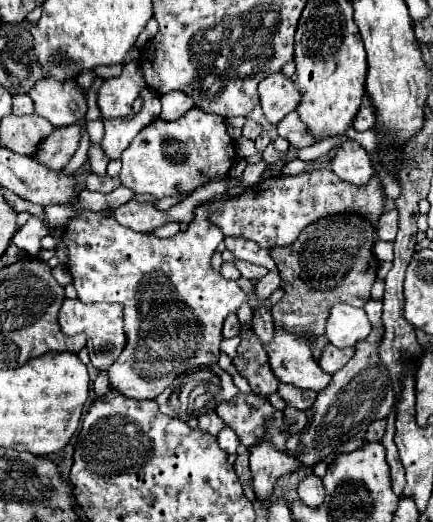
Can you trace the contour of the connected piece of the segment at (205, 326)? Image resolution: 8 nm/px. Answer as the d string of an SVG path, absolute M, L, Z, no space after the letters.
M201 208L195 210L197 216L195 220L187 226L185 232L179 232L177 236L173 238L157 238L153 234L141 234L141 232L133 232L129 228L123 228L117 224L117 220L113 218L113 212L109 210L101 210L101 212L93 212L93 210L75 210L73 216L69 218L67 222L67 230L65 230L65 242L67 242L67 268L73 276L73 286L79 294L79 300L83 304L95 304L95 303L122 303L125 304L125 334L127 334L127 348L121 352L121 356L117 358L115 364L111 364L107 368L107 378L109 378L109 386L113 390L119 390L123 396L127 398L133 398L133 400L153 400L155 396L159 396L177 376L181 374L187 374L187 372L193 372L195 368L199 366L207 366L207 364L215 364L219 360L219 344L223 340L221 336L221 326L223 326L223 320L227 318L229 312L237 312L237 308L245 302L247 294L239 288L239 284L235 280L225 280L219 272L215 272L211 268L211 256L215 254L217 246L221 244L223 240L223 232L219 232L219 228L215 228L213 224L207 224L207 208Z

